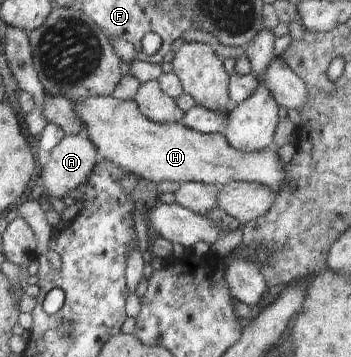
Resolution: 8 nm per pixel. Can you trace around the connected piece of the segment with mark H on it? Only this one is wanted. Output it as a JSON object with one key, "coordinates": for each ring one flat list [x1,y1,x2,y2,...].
{"coordinates":[[90,96,84,102,72,106,74,114,86,126,91,144,101,157,106,158,124,172,144,180,158,183,196,182,216,186,230,182,252,182,270,188,272,194,280,194,288,174,284,174,286,164,278,158,276,149,242,152,230,146,220,133,200,133,178,121,160,124,148,119,133,101,116,100,112,96]]}

